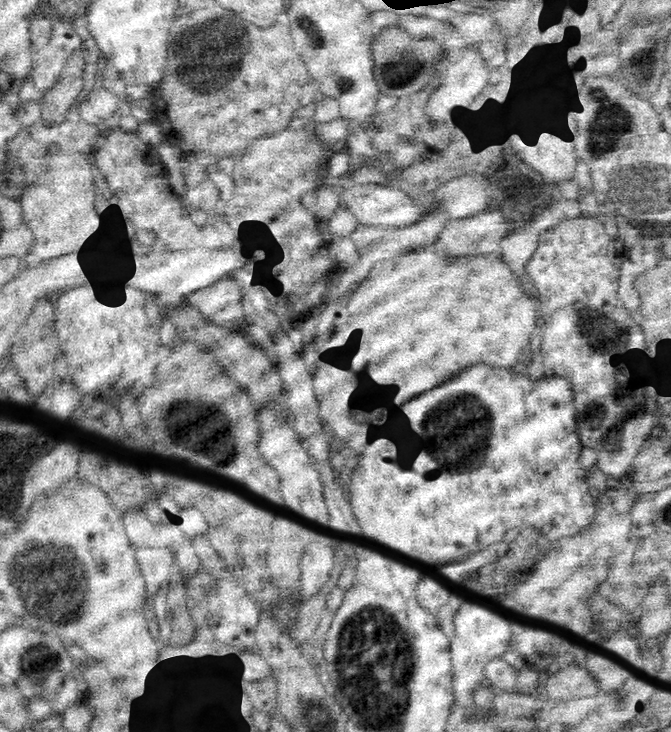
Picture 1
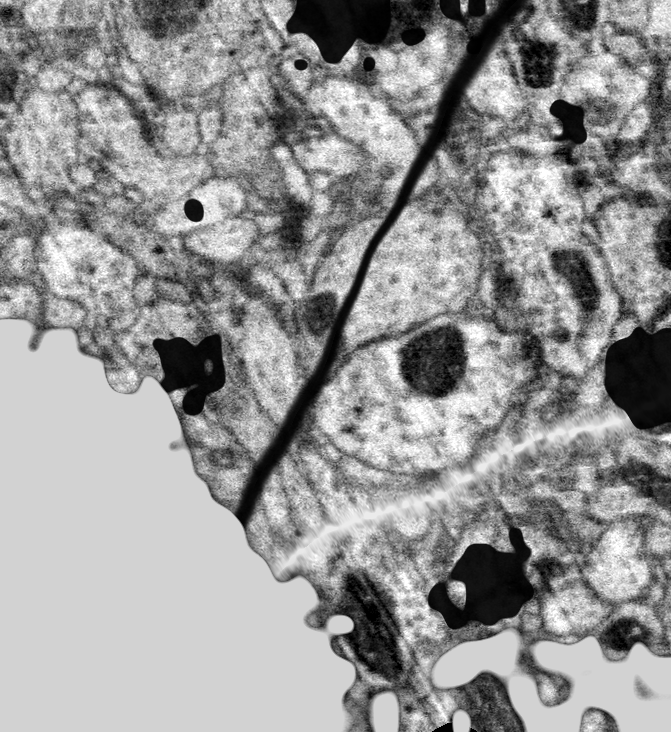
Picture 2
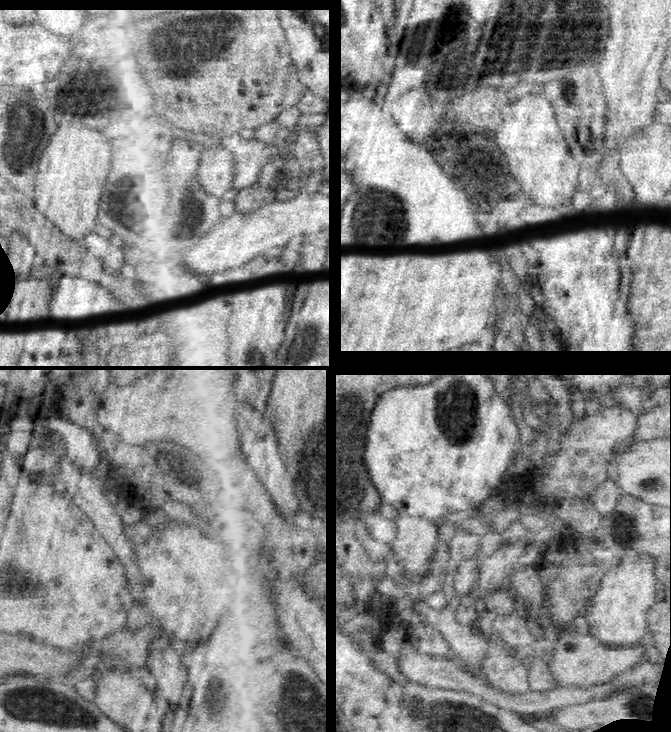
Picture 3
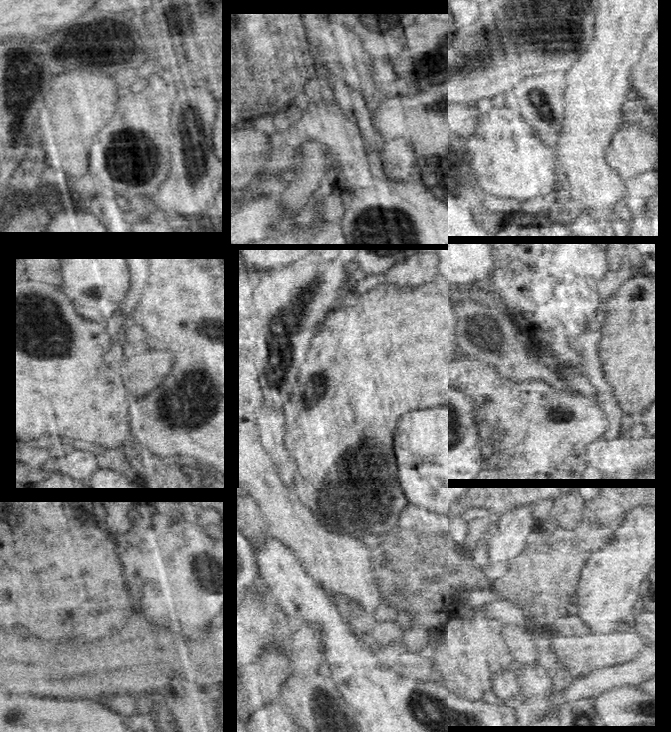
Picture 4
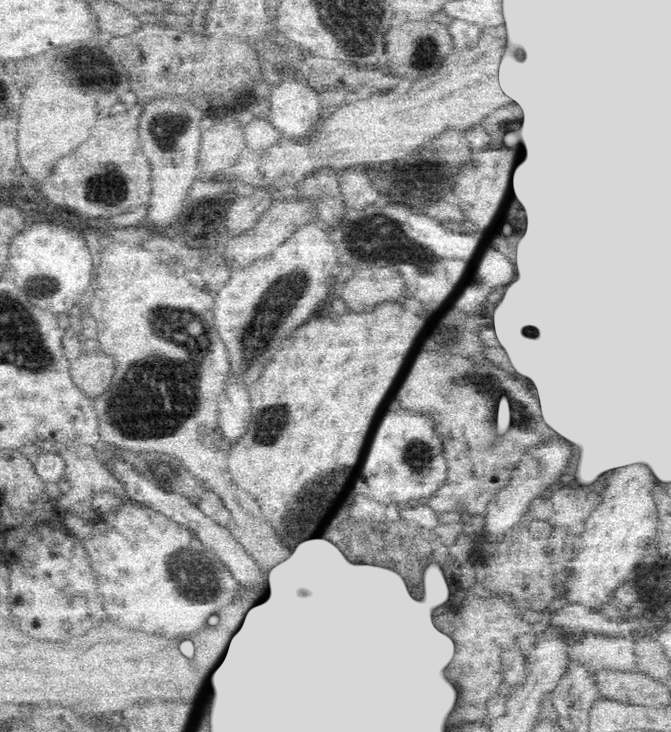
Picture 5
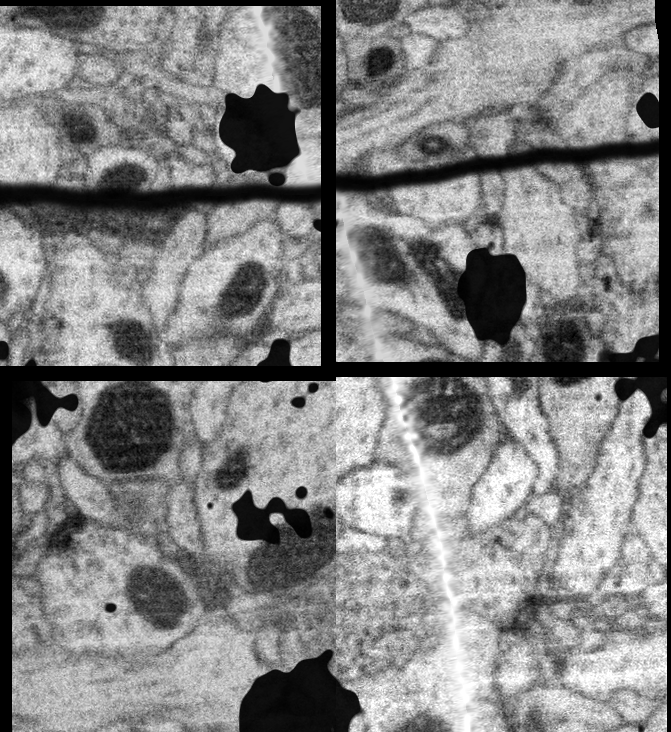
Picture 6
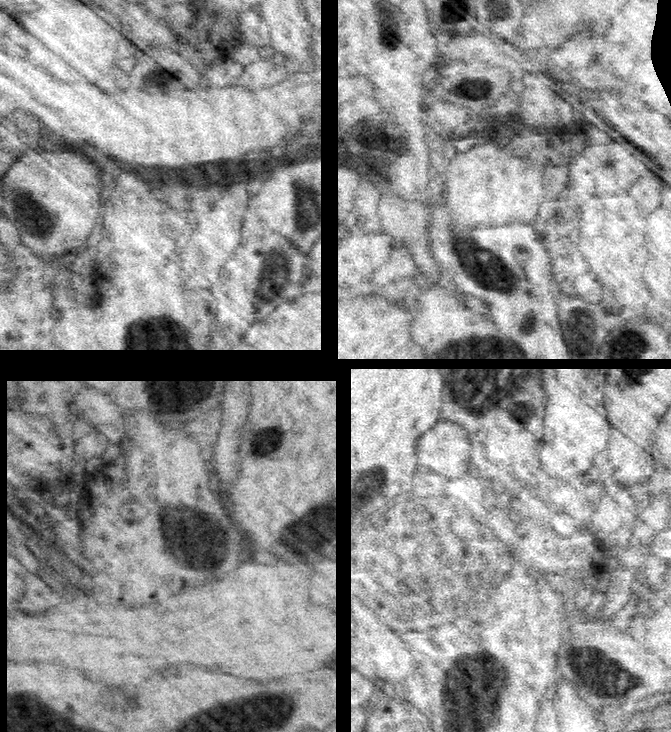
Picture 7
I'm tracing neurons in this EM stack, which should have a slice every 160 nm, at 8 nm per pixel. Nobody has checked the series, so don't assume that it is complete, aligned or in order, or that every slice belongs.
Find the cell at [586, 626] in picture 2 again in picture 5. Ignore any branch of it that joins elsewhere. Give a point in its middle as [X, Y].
[601, 653]

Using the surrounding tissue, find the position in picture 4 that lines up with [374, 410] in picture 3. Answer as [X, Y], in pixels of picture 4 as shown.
[394, 432]

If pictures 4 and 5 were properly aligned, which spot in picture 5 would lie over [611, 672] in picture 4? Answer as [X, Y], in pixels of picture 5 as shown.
[596, 683]

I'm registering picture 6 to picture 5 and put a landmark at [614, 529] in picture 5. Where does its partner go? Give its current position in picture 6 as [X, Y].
[588, 559]

